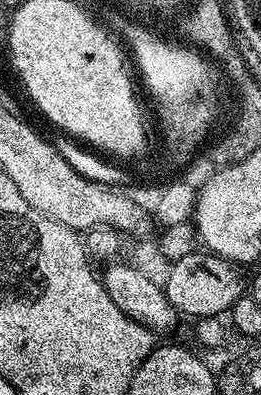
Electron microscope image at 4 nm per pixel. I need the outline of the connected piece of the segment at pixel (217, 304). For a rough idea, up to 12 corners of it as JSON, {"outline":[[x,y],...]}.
{"outline":[[195,250],[170,264],[169,305],[214,319],[244,298],[240,268]]}

